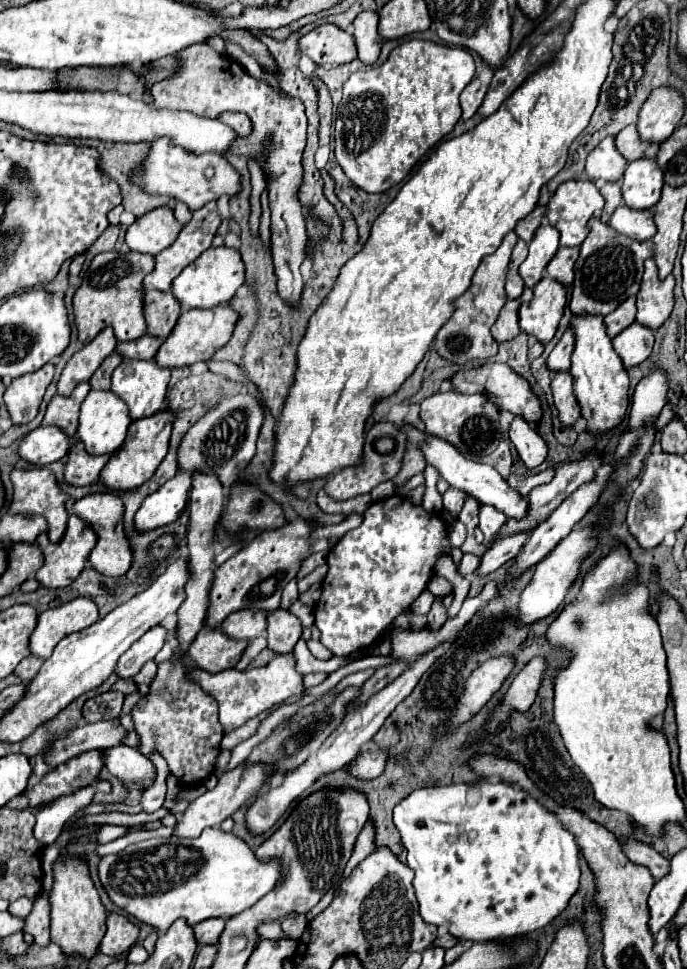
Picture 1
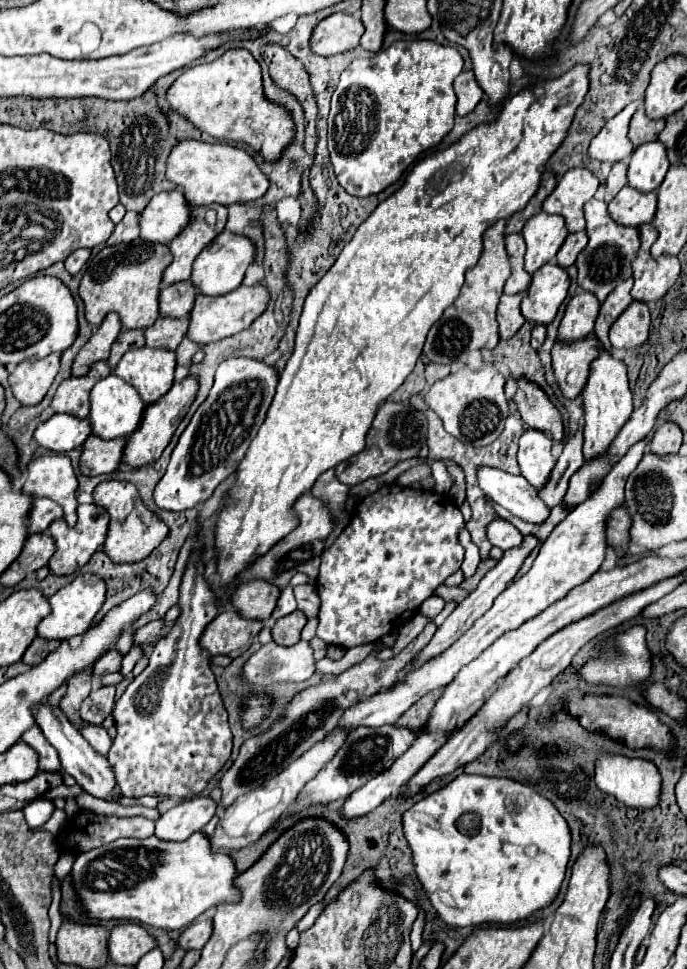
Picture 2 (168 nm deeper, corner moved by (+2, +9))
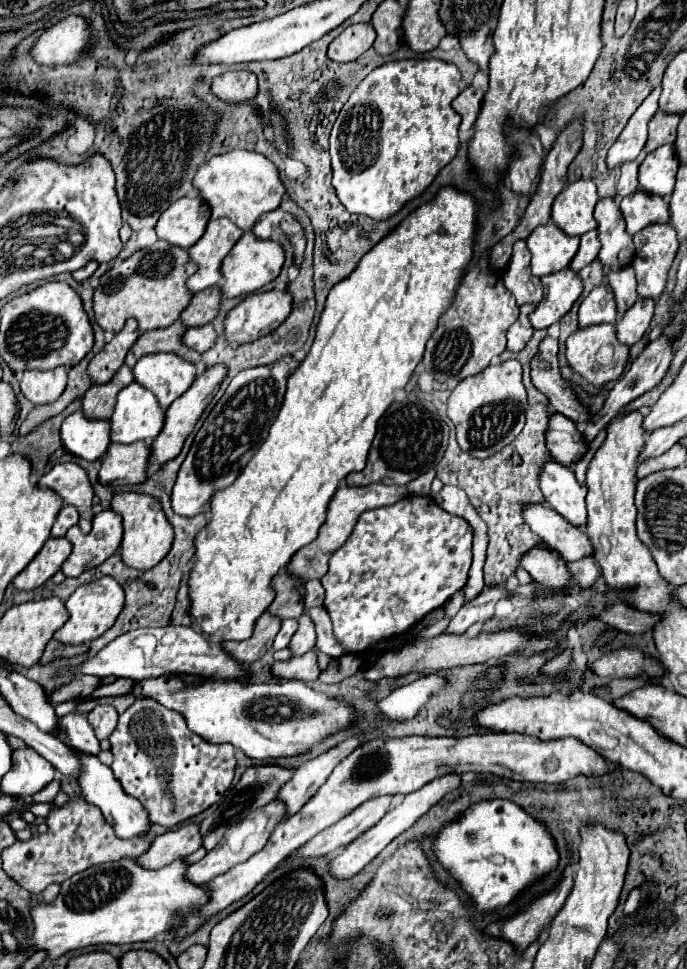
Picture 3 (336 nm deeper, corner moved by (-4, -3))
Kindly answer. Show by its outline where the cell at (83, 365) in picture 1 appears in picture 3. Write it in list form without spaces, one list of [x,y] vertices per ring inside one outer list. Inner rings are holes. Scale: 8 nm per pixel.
[[[130,318],[124,324],[124,328],[118,334],[114,334],[114,338],[90,360],[88,376],[92,384],[106,384],[116,374],[116,370],[124,364],[126,352],[130,350],[138,336],[140,336],[138,324],[134,318]]]

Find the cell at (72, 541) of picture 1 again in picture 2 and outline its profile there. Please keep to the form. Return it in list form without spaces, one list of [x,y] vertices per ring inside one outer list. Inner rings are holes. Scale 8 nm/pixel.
[[[80,504],[78,506],[78,524],[74,528],[68,528],[64,518],[54,520],[50,526],[50,534],[56,542],[56,552],[48,562],[50,572],[64,576],[64,574],[74,574],[76,570],[80,570],[90,560],[90,556],[98,548],[102,548],[102,544],[106,540],[106,532],[108,532],[108,522],[110,522],[108,512],[96,504]]]

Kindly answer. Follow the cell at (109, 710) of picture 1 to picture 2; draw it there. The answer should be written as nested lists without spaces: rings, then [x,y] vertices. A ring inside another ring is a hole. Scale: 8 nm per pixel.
[[[104,686],[104,688],[92,690],[90,696],[82,702],[82,710],[80,710],[82,720],[100,726],[114,708],[114,692],[116,692],[114,686]]]

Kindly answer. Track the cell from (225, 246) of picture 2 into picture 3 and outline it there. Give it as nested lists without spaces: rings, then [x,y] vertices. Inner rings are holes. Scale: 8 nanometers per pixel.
[[[244,234],[234,244],[230,254],[222,260],[222,276],[224,276],[224,284],[220,286],[222,296],[224,298],[238,298],[238,296],[246,296],[250,292],[260,290],[262,286],[266,286],[268,282],[272,282],[280,274],[282,264],[284,264],[284,250],[276,242],[258,240],[252,234]]]

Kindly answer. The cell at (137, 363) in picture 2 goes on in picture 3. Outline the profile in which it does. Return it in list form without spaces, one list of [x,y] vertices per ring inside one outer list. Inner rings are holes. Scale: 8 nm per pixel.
[[[176,354],[142,356],[132,368],[134,382],[150,388],[166,410],[178,396],[182,396],[196,378],[196,366]]]

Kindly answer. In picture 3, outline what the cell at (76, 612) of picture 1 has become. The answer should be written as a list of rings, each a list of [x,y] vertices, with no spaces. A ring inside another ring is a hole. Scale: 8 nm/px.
[[[104,576],[100,580],[94,580],[90,584],[80,586],[68,600],[66,600],[66,608],[68,608],[68,622],[54,632],[54,638],[62,644],[88,644],[96,638],[100,638],[118,618],[120,610],[124,608],[124,590],[122,586],[110,578]]]

